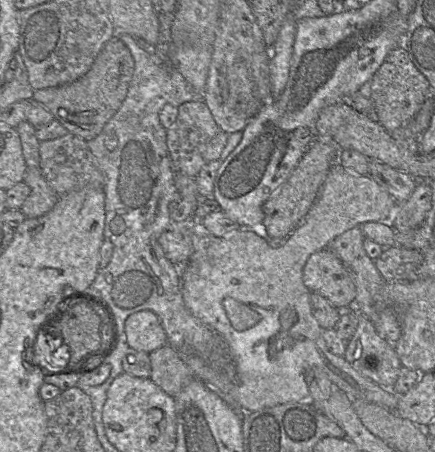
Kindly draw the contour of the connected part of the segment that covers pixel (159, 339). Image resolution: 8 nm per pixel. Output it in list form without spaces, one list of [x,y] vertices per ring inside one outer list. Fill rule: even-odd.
[[[150,310],[135,312],[126,319],[124,337],[131,349],[146,353],[167,344],[160,319]]]

